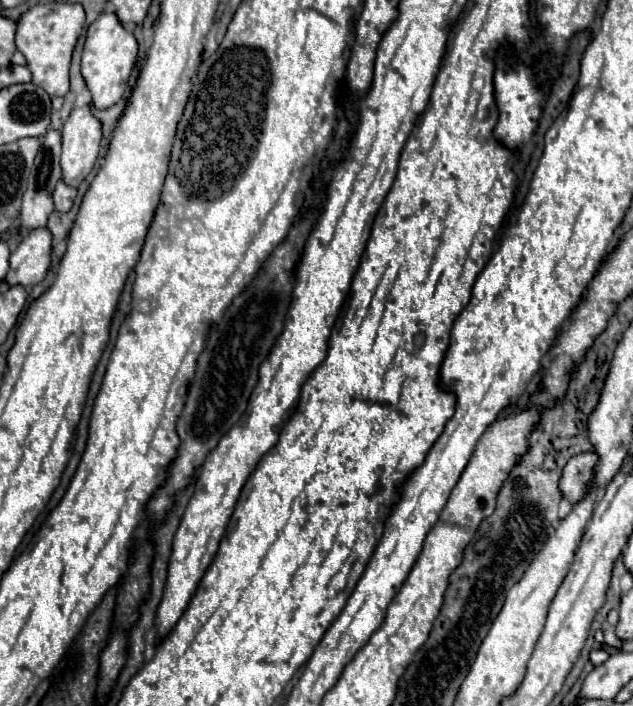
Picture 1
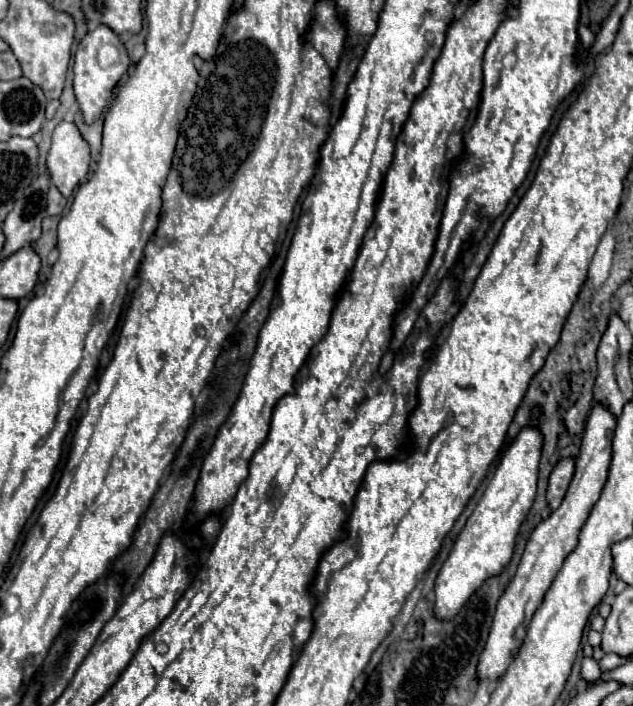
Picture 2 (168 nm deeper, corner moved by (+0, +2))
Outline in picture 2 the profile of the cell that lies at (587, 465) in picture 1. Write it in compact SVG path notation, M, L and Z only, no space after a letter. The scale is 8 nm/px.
M564 458L554 466L550 480L548 480L548 492L546 492L546 500L548 500L550 510L556 510L556 506L560 506L560 502L568 490L568 484L572 480L572 474L574 474L574 460L572 458Z

